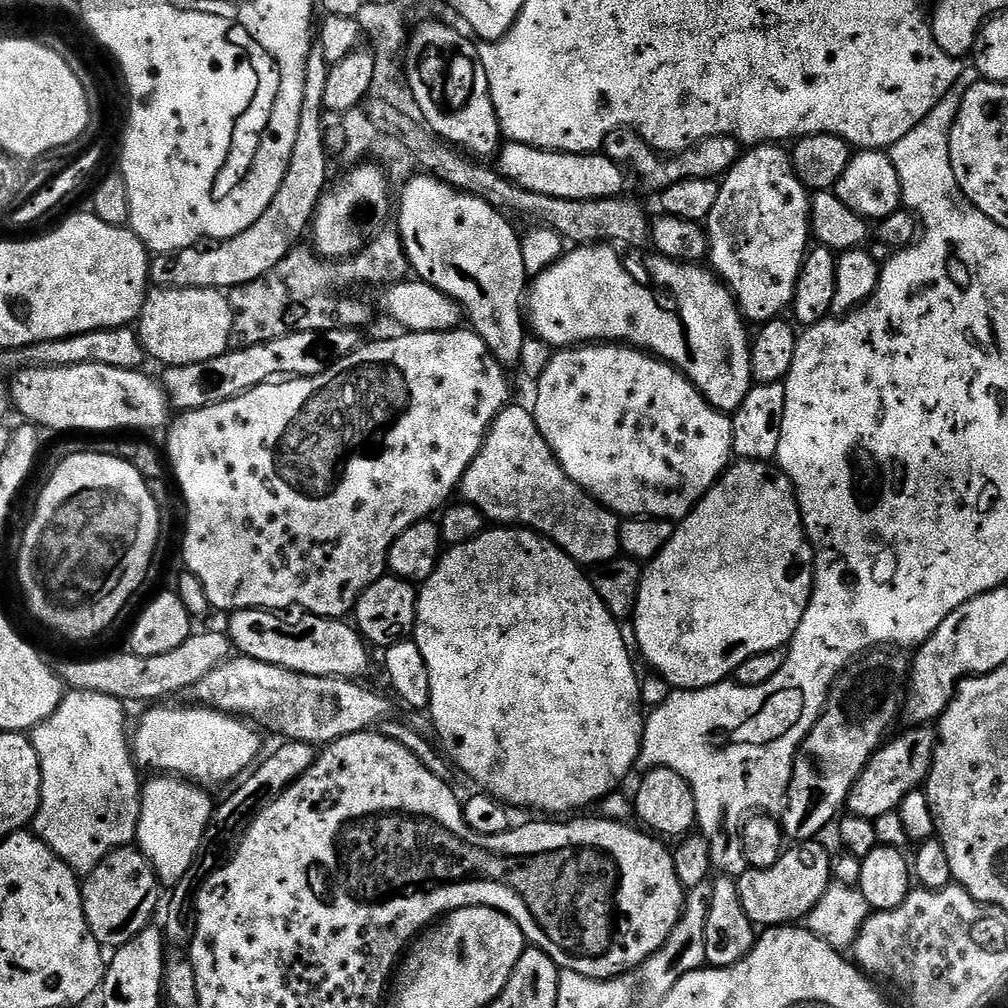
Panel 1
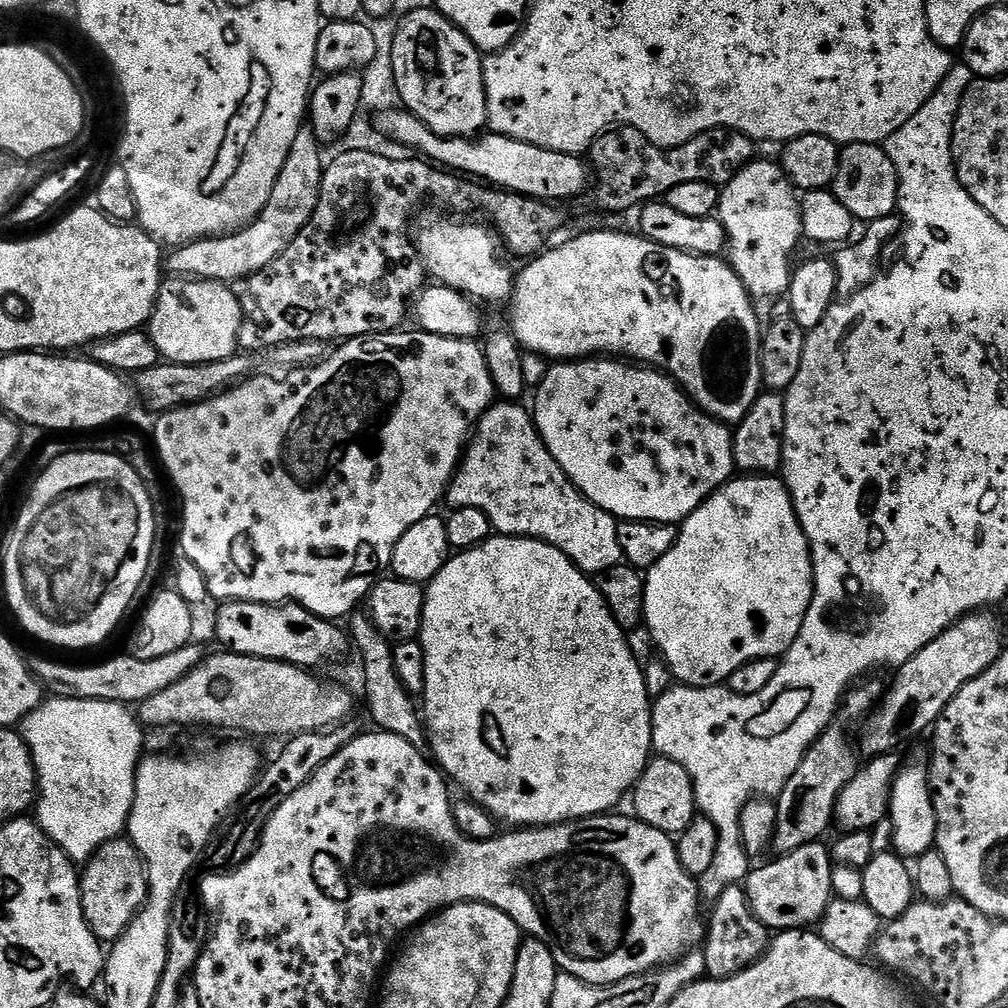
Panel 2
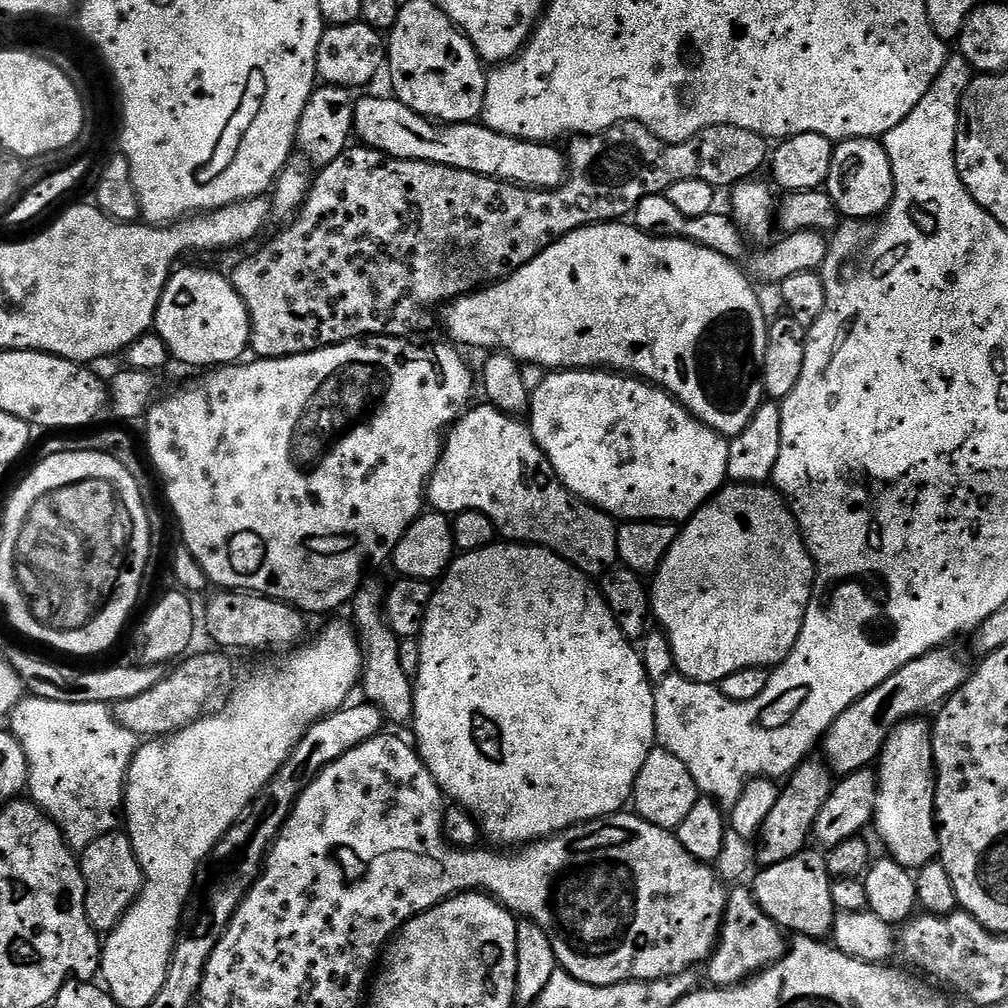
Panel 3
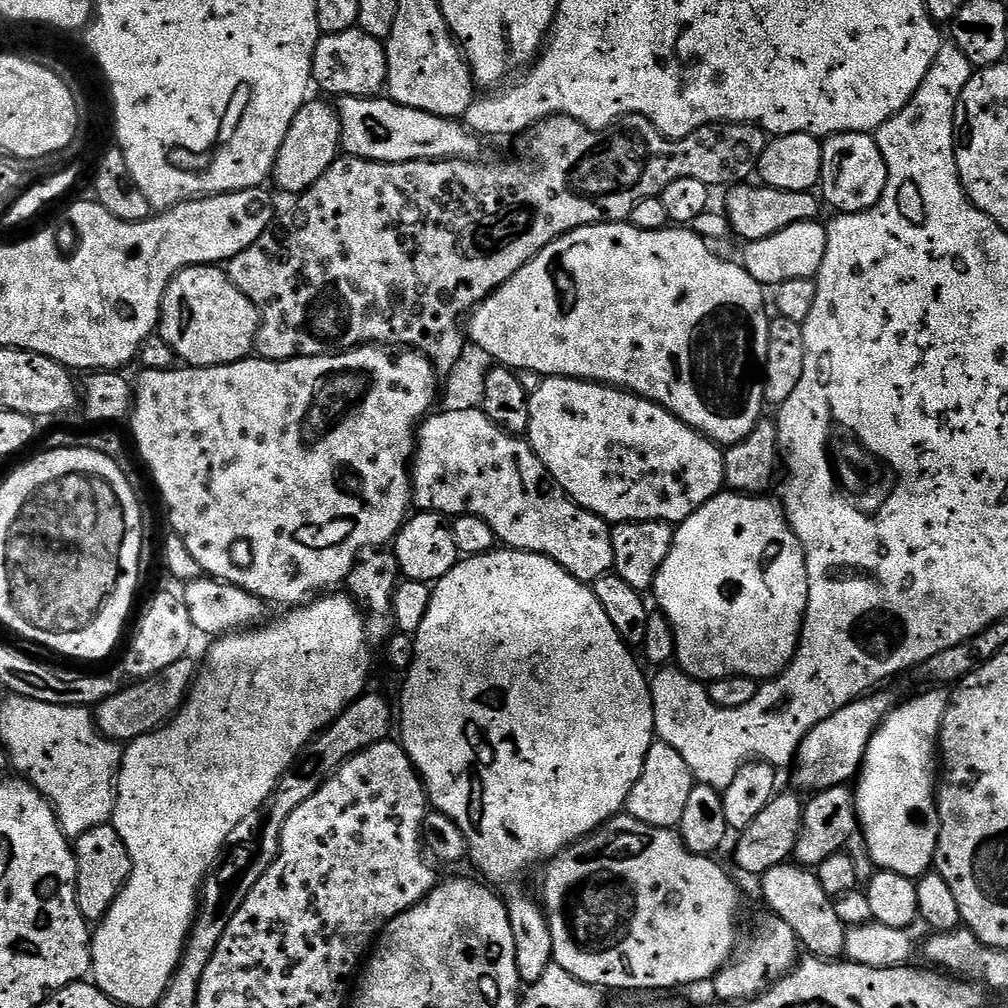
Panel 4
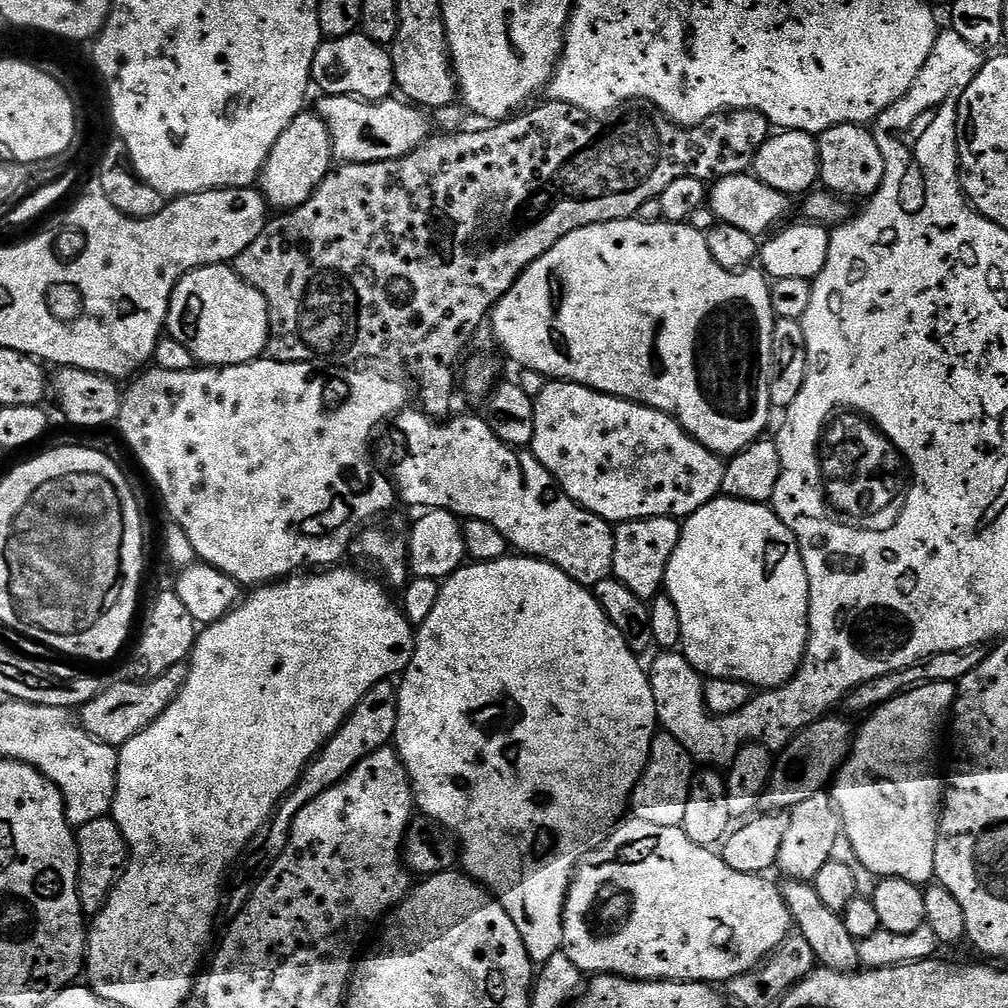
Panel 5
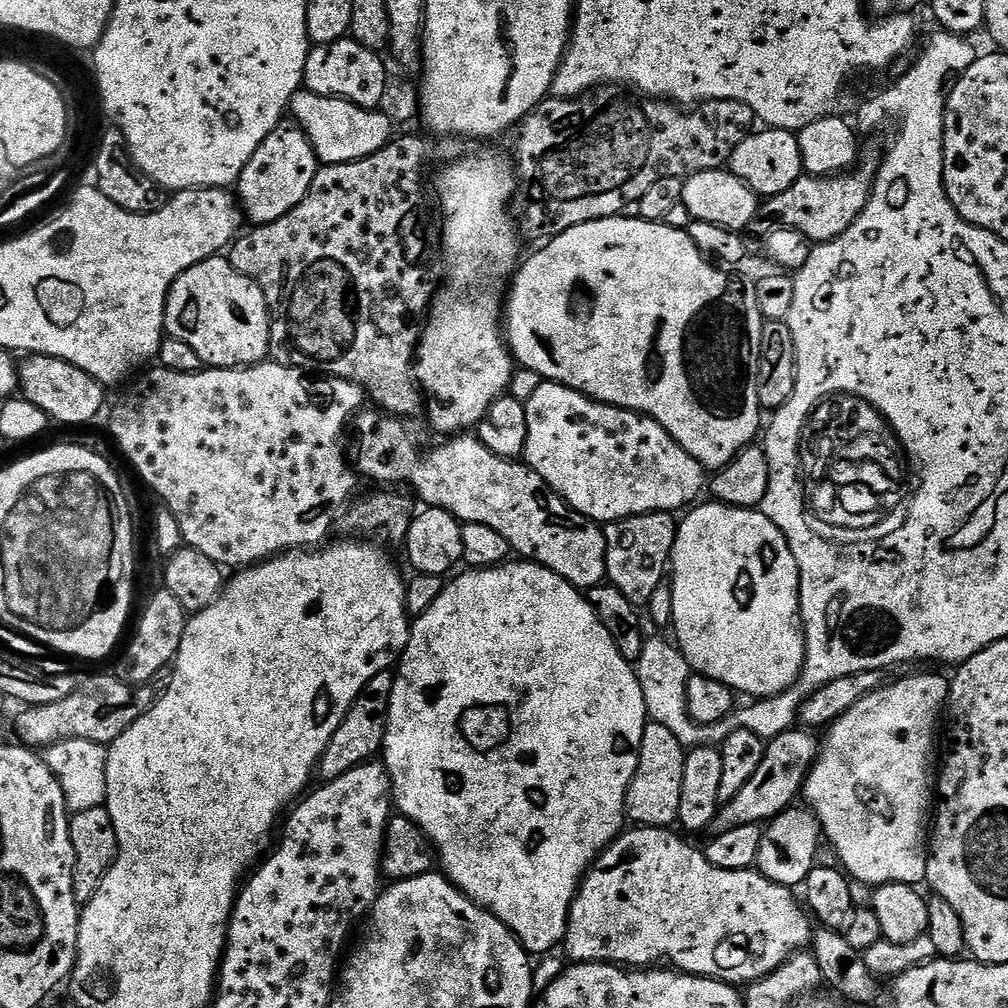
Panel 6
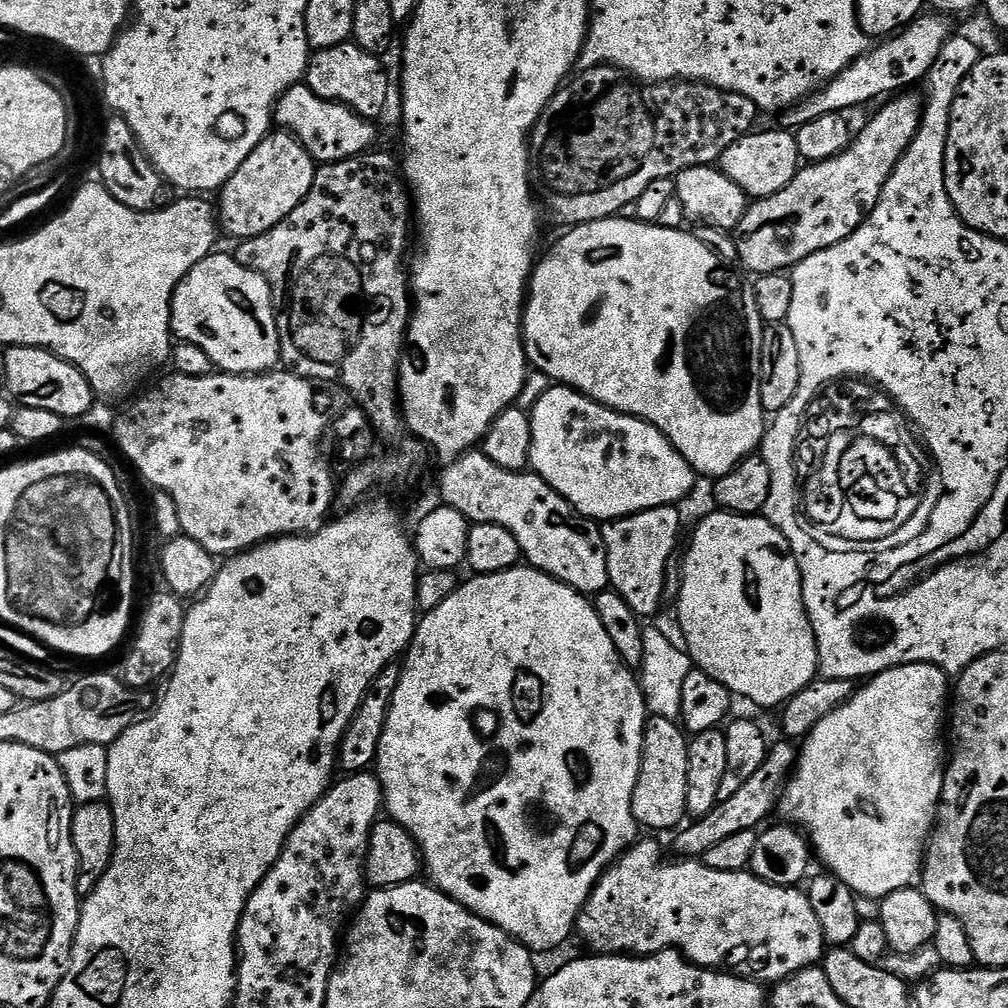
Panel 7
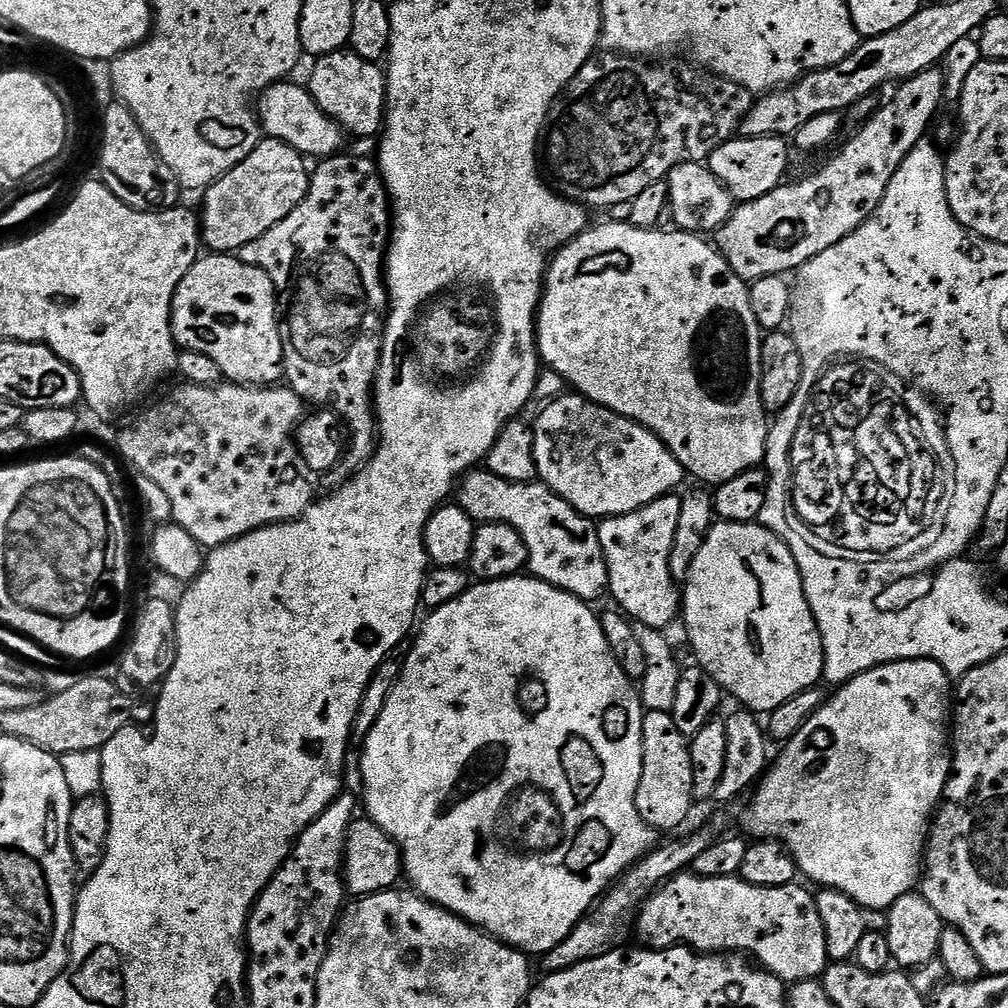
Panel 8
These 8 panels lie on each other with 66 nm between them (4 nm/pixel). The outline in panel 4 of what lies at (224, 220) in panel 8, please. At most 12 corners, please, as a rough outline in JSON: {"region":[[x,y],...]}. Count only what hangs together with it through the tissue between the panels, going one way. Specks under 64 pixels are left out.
{"region":[[305,100],[271,175],[305,192],[341,155],[340,113]]}

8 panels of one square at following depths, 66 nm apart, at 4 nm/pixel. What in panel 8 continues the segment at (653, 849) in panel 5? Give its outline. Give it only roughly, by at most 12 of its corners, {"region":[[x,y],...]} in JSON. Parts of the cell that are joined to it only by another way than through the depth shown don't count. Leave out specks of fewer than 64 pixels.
{"region":[[681,874],[640,909],[650,948],[747,954],[779,980],[830,963],[795,883]]}

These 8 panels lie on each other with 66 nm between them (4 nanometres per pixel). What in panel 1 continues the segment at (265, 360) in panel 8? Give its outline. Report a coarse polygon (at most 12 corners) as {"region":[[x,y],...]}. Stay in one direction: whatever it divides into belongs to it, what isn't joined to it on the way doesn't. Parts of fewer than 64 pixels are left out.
{"region":[[218,288],[149,291],[138,331],[161,365],[218,358],[234,313]]}

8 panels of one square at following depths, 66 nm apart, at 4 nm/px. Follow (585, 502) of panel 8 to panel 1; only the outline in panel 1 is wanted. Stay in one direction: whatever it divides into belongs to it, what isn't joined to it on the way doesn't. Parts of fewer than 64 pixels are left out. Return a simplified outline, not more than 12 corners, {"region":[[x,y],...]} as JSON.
{"region":[[623,342],[557,351],[536,425],[621,517],[679,522],[729,413]]}

